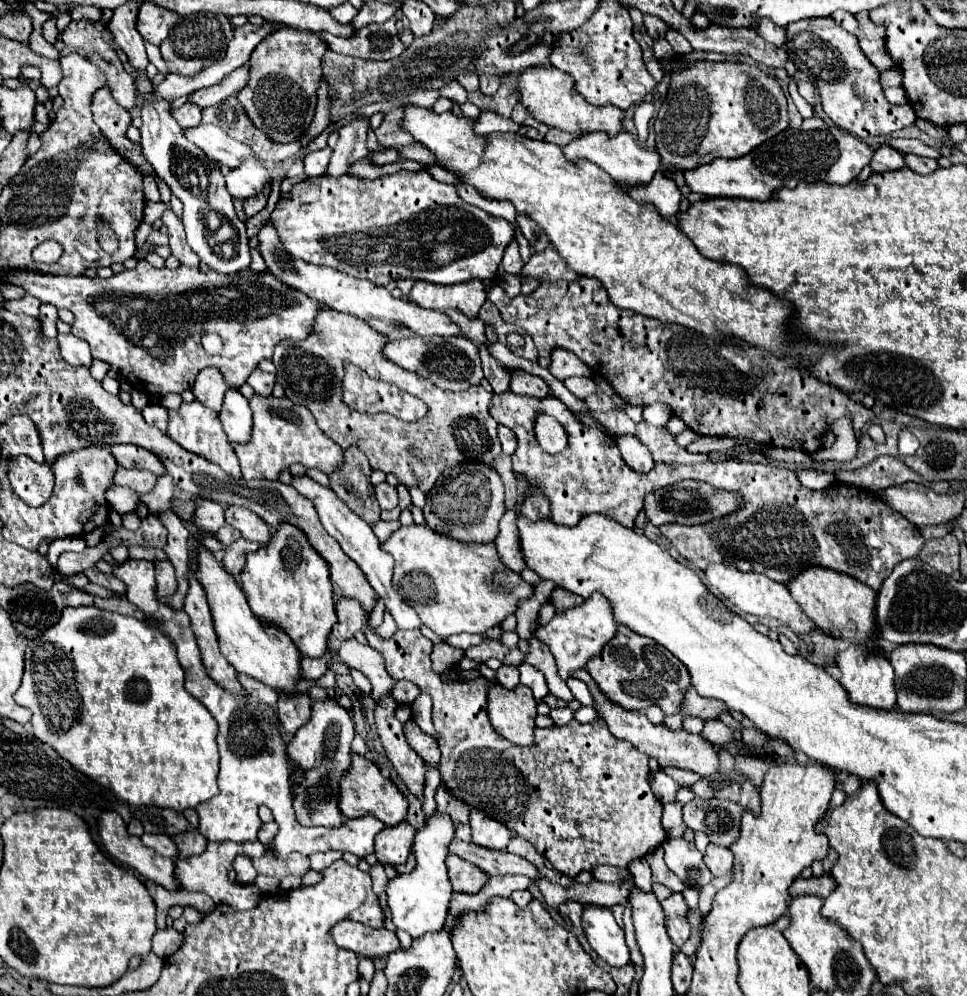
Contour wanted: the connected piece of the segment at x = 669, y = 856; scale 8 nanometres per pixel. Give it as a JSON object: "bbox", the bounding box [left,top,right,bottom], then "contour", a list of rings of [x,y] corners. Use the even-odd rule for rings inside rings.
{"bbox":[664,839,712,887],"contour":[[[666,839],[664,847],[664,861],[672,873],[676,873],[684,885],[688,887],[704,887],[712,881],[710,871],[702,861],[702,853],[696,849],[694,843],[684,839]]]}

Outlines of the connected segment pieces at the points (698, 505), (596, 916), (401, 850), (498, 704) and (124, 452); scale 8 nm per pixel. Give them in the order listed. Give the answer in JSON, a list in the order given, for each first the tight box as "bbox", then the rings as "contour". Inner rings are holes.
[{"bbox":[644,479,744,527],"contour":[[[686,479],[686,481],[670,485],[670,487],[664,487],[664,489],[648,493],[644,497],[644,511],[646,511],[648,521],[652,525],[656,525],[656,527],[660,527],[664,523],[700,525],[700,523],[706,523],[706,521],[712,521],[712,519],[720,519],[720,517],[726,517],[726,515],[732,515],[732,513],[740,511],[744,507],[742,503],[744,503],[742,495],[736,495],[734,491],[724,491],[724,489],[710,487],[704,481]]]},{"bbox":[582,907,630,967],"contour":[[[586,907],[582,925],[590,947],[610,967],[626,967],[630,963],[630,951],[624,941],[624,929],[616,923],[614,915],[606,907]]]},{"bbox":[374,821,416,865],"contour":[[[402,821],[394,827],[384,827],[384,831],[376,835],[376,845],[374,845],[378,863],[404,865],[412,849],[414,835],[416,835],[416,829],[408,821]]]},{"bbox":[488,685,536,745],"contour":[[[494,685],[488,695],[488,715],[492,727],[514,745],[534,745],[536,699],[530,687],[520,685],[516,689],[506,689]]]},{"bbox":[108,445,166,477],"contour":[[[122,445],[122,447],[108,447],[108,449],[114,455],[114,459],[118,461],[118,465],[122,465],[126,469],[146,469],[146,471],[152,471],[156,477],[166,475],[162,461],[158,457],[154,457],[154,453],[150,453],[142,447]]]}]

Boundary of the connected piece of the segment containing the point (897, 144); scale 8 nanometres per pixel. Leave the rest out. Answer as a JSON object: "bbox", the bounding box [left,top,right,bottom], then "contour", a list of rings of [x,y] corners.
{"bbox":[886,139,940,159],"contour":[[[888,139],[886,141],[890,147],[898,149],[900,153],[914,153],[914,155],[922,155],[922,157],[932,157],[932,159],[938,159],[940,153],[928,145],[924,145],[922,141],[918,139]]]}

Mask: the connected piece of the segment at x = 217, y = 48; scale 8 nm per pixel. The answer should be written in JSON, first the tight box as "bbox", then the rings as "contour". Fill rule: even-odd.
{"bbox":[160,15,232,77],"contour":[[[186,15],[174,25],[174,31],[162,41],[160,53],[170,73],[194,77],[208,65],[224,57],[226,45],[232,41],[232,25],[224,15]]]}

